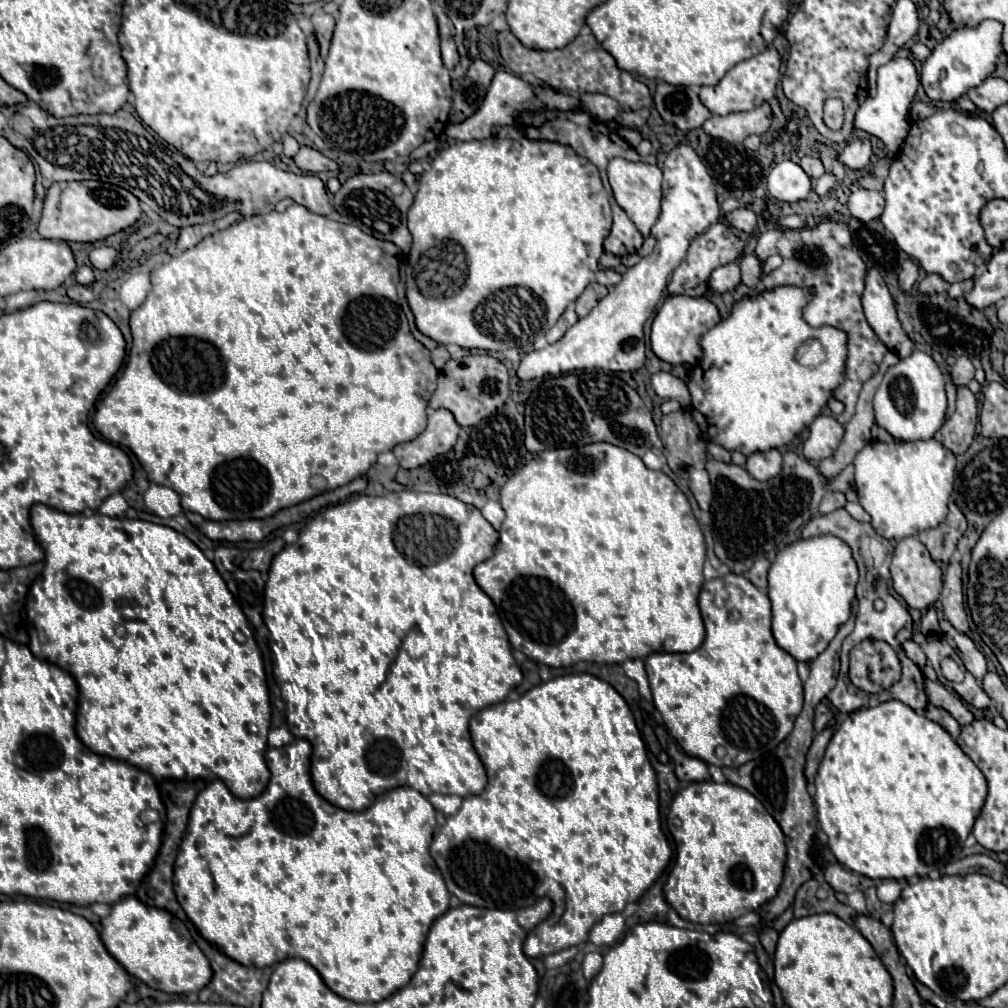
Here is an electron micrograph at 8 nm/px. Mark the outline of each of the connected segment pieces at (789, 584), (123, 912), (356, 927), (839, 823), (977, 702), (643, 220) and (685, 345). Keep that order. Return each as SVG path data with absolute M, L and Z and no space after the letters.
M818 535L808 539L796 539L776 553L768 569L768 597L772 601L772 633L776 643L788 651L796 661L816 659L838 633L840 625L850 619L852 601L858 585L858 565L852 557L852 549L836 535Z
M126 897L110 907L110 915L100 921L100 939L108 953L136 979L166 993L198 993L212 977L212 967L194 943L186 925L172 913Z
M296 739L294 743L284 745L280 749L268 749L266 763L270 767L270 783L266 791L256 799L236 799L220 779L216 779L204 791L198 793L194 807L190 811L184 839L180 843L180 849L174 861L174 877L172 877L174 893L178 903L186 911L188 919L198 927L200 935L208 943L212 943L218 951L222 949L222 953L228 955L230 959L242 965L268 967L278 961L284 961L286 957L300 957L320 973L328 989L334 991L336 995L356 1003L382 1001L394 991L398 991L400 987L404 987L410 981L410 977L416 973L428 929L432 921L448 909L450 893L444 887L444 879L432 859L428 865L428 857L430 857L428 847L436 829L436 811L430 805L430 801L412 787L390 789L382 793L374 801L374 805L364 811L338 809L314 791L314 785L310 779L310 753L312 753L312 745L306 739Z
M892 699L872 709L858 709L840 723L816 775L814 805L838 863L870 879L910 879L924 877L960 857L986 791L982 771L938 723Z
M966 671L966 679L962 683L946 683L948 687L952 687L952 691L956 691L968 705L976 707L976 709L986 709L990 703L990 697L982 691L980 683Z
M612 159L608 165L608 179L616 197L616 203L628 213L628 217L636 223L644 236L642 247L638 250L641 257L653 252L656 239L650 235L650 229L660 217L660 201L662 201L662 171L658 165L646 163L628 163L626 159Z
M670 295L664 305L660 307L660 311L656 313L656 319L652 323L652 335L650 335L650 343L652 343L652 351L666 363L672 365L682 365L682 363L690 363L696 365L702 359L702 345L700 345L700 337L710 331L712 327L716 327L722 321L718 307L708 299L708 297L682 297L682 295Z

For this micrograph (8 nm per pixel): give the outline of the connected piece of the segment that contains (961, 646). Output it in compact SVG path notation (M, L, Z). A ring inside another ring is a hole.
M940 621L940 629L942 629L942 633L946 635L946 639L958 647L958 655L960 655L962 663L966 665L966 669L980 681L980 679L984 677L984 673L986 673L986 659L984 659L984 655L974 647L972 639L970 639L968 635L956 631L956 629L952 627L952 623L948 623L948 621Z

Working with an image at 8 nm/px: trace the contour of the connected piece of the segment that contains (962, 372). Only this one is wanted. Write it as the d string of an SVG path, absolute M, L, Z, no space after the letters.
M960 357L960 359L954 363L954 367L952 367L950 375L952 375L952 381L954 381L954 385L956 385L956 387L968 385L968 383L974 379L974 367L972 367L970 359Z

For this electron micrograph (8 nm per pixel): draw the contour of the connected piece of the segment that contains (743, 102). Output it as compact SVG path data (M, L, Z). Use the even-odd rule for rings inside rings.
M770 47L746 61L738 63L736 67L732 67L720 79L720 83L716 83L712 87L702 87L700 101L714 115L730 115L730 113L738 113L738 111L750 111L750 109L758 107L760 103L774 99L778 79L780 79L780 55L774 47Z

